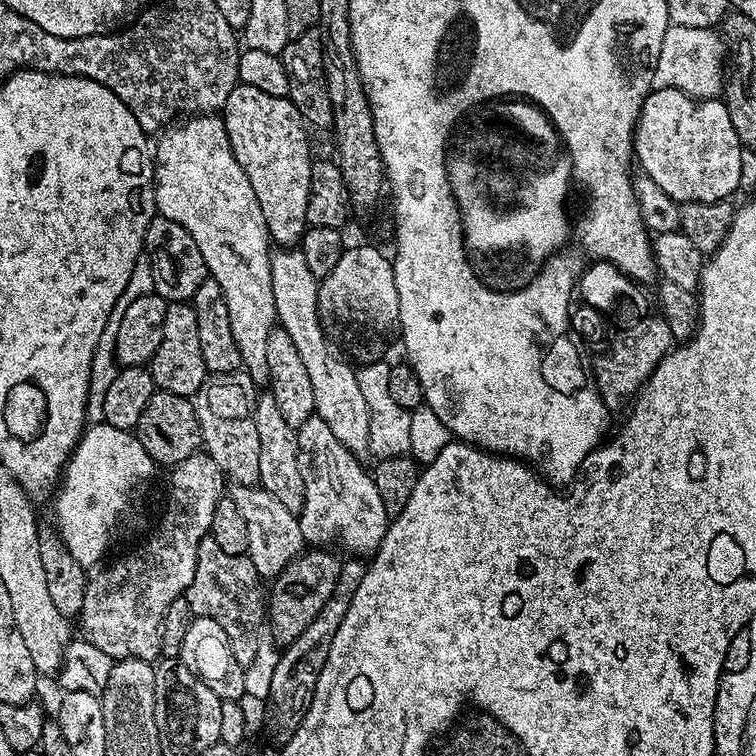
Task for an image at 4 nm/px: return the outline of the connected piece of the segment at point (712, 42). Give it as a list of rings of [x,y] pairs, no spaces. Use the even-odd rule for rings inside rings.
[[[672,24],[662,38],[662,50],[658,62],[652,71],[652,87],[680,88],[693,98],[716,98],[725,91],[724,80],[724,44],[715,32],[716,28],[691,28],[681,24]]]

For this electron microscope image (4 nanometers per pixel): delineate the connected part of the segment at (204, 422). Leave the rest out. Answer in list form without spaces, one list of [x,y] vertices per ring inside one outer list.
[[[212,382],[196,393],[196,419],[200,421],[200,436],[208,446],[212,460],[232,480],[237,480],[245,490],[251,490],[260,484],[260,439],[258,426],[252,421],[251,415],[224,416],[229,408],[236,412],[240,408],[240,400],[232,396],[232,388],[228,382]]]

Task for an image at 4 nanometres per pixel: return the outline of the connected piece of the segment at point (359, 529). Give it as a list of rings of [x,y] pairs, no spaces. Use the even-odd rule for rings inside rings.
[[[313,414],[298,429],[298,470],[302,470],[304,508],[299,512],[300,529],[305,541],[312,546],[326,546],[331,540],[340,540],[348,552],[371,557],[380,549],[390,518],[382,506],[375,479],[355,464],[353,455],[330,434],[322,418]]]

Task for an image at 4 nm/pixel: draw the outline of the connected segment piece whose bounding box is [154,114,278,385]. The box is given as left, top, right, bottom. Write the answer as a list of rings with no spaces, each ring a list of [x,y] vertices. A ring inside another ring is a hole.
[[[205,114],[201,117],[189,119],[187,122],[189,122],[189,124],[170,133],[169,136],[161,142],[160,149],[158,149],[157,152],[155,149],[154,160],[158,165],[154,172],[156,210],[159,215],[170,218],[174,222],[178,222],[178,226],[185,228],[190,234],[190,238],[194,238],[194,242],[198,242],[198,250],[202,250],[202,258],[208,267],[209,277],[216,280],[218,286],[222,286],[222,294],[226,298],[226,310],[230,310],[230,330],[234,330],[234,342],[238,342],[240,363],[246,369],[246,372],[248,368],[248,376],[254,383],[267,385],[272,370],[267,362],[266,344],[270,342],[272,329],[277,327],[278,317],[276,315],[276,302],[274,300],[274,286],[272,285],[273,253],[271,251],[268,252],[268,248],[270,249],[270,237],[268,235],[268,227],[266,226],[266,218],[262,218],[262,206],[258,206],[258,198],[254,198],[254,186],[250,186],[250,178],[246,178],[242,166],[238,166],[238,162],[234,158],[223,119],[216,114]]]

